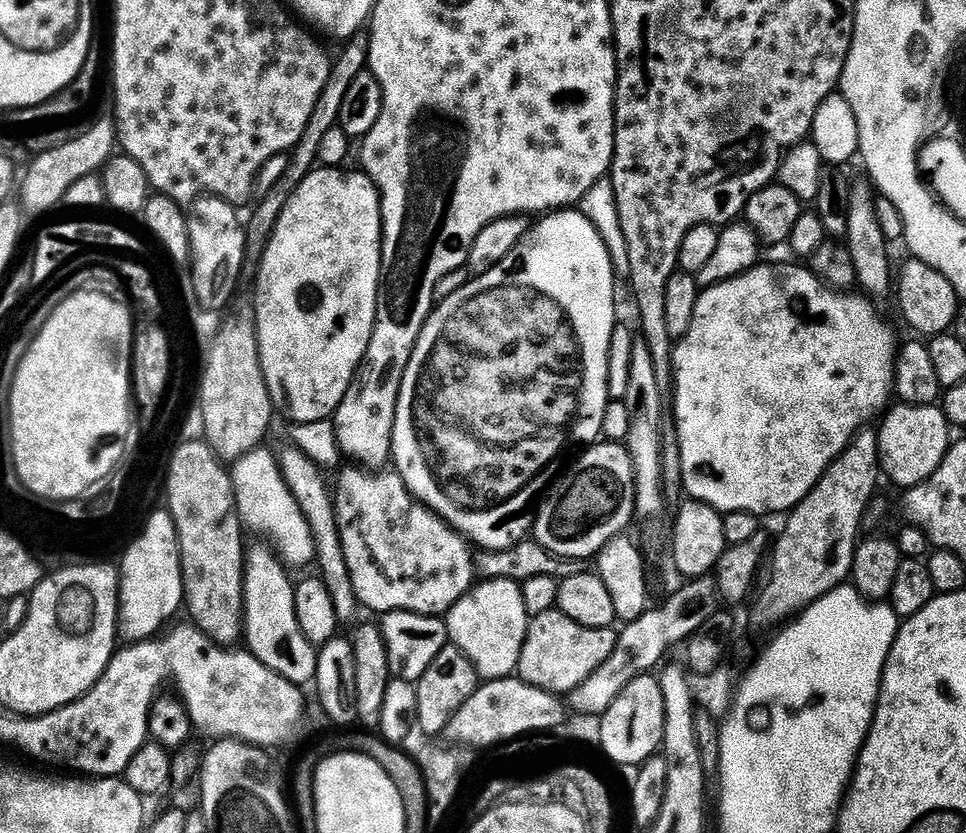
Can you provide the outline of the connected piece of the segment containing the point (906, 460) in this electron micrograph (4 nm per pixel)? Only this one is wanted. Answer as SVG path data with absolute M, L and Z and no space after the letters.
M900 402L895 406L887 409L883 417L885 420L878 424L880 467L883 475L889 476L900 490L907 490L916 484L926 482L926 478L930 478L930 474L938 470L942 458L946 458L950 447L950 425L944 417L943 407L936 404L918 406Z

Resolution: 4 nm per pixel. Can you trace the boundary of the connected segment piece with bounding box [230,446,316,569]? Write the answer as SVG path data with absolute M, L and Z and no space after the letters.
M264 446L255 448L253 452L247 452L243 458L231 465L232 489L236 495L237 513L247 527L249 524L254 531L261 532L273 540L271 543L285 565L293 569L300 568L303 564L311 565L316 559L316 547L310 534L310 526L298 502L294 502L294 494L290 494L282 478L277 457L273 453L271 456L266 449Z

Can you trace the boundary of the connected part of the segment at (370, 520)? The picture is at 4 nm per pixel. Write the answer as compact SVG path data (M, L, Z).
M348 467L352 468L341 470L336 488L334 484L334 503L357 605L377 614L417 612L443 617L472 591L477 579L478 568L469 541L421 504L408 491L399 472Z

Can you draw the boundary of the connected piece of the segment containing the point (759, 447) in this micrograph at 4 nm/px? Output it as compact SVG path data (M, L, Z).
M757 263L756 267L751 268L749 272L744 272L741 276L735 276L732 280L723 280L721 284L715 284L713 288L703 289L698 302L694 306L694 318L690 322L690 330L684 336L679 337L678 343L675 345L672 353L672 383L674 385L674 393L676 392L676 440L680 443L680 480L684 483L685 490L688 491L687 495L702 504L708 504L721 514L729 512L753 512L755 516L761 518L767 517L767 512L791 513L796 505L801 504L806 498L806 494L810 494L812 487L822 478L824 471L844 453L852 437L871 421L868 419L875 412L881 411L880 413L883 413L889 407L890 401L894 396L894 344L892 348L892 336L888 333L887 326L876 317L876 312L872 309L875 307L864 298L859 298L860 300L847 300L844 297L847 295L829 288L815 272L809 270L807 267L804 267L804 269L799 268L796 264L764 263Z

